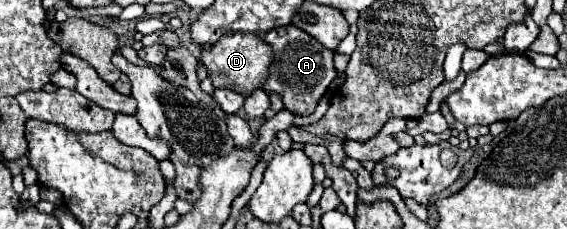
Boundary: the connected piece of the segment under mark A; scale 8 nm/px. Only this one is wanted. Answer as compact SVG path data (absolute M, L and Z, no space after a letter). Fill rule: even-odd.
M294 25L272 29L264 35L264 39L272 47L272 63L270 63L270 75L262 85L262 89L268 95L278 93L284 101L284 109L294 111L296 115L314 113L320 97L326 93L328 85L336 77L332 51L322 47L314 37L310 37L306 31L300 31Z

